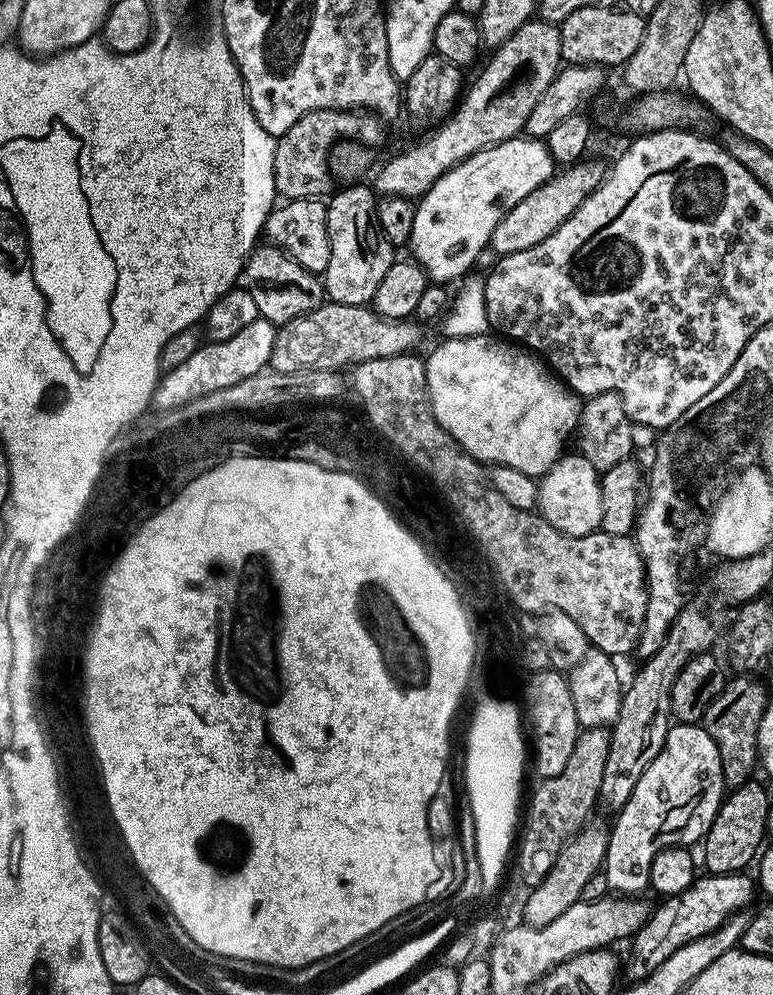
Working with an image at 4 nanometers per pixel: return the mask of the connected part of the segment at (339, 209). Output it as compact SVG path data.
M352 182L339 192L331 193L327 201L328 237L330 238L330 262L322 273L323 289L327 299L346 306L371 305L374 290L378 290L386 270L394 262L394 246L382 234L376 213L377 193L367 188L367 183Z

